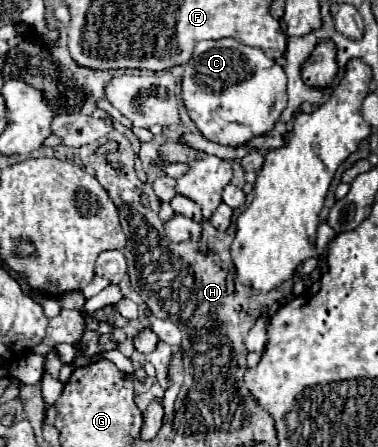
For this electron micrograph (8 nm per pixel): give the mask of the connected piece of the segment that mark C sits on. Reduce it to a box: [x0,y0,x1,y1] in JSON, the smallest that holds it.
[182,38,286,146]

